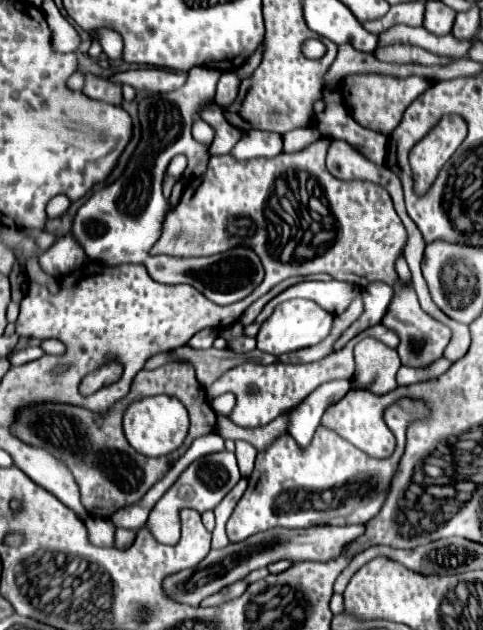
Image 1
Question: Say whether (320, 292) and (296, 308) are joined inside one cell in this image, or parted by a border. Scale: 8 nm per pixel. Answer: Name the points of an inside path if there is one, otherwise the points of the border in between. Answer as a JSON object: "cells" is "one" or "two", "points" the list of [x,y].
{"cells":"two","points":[[260,324],[263,324],[271,316],[277,305],[296,298],[314,301],[321,309],[327,310],[334,316]]}

